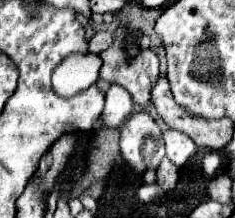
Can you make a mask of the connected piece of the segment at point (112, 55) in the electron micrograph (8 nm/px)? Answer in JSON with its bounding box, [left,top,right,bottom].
[99,38,159,108]

